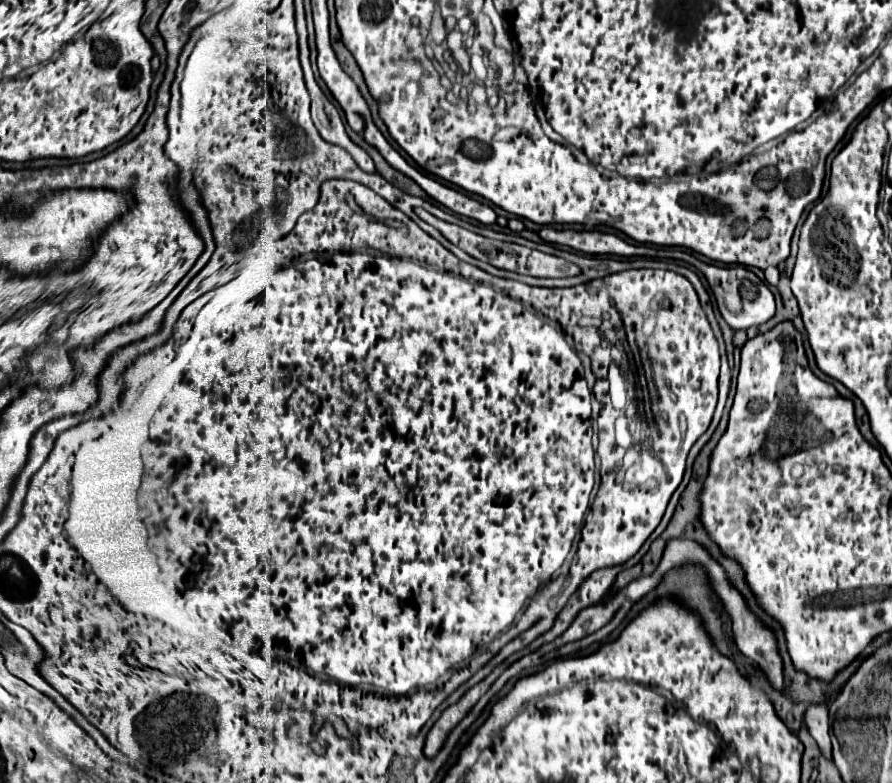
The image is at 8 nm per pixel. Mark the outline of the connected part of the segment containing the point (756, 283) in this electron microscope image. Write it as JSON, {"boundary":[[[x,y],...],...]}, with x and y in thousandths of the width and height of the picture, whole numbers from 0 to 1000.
{"boundary":[[[777,332],[777,340],[788,347],[788,352],[793,355],[806,398],[811,404],[811,409],[822,419],[822,421],[837,421],[842,416],[853,416],[858,414],[862,406],[867,406],[869,401],[869,381],[867,373],[860,368],[860,363],[855,358],[851,358],[840,342],[835,340],[802,340],[802,337],[793,337],[786,332]]]}

